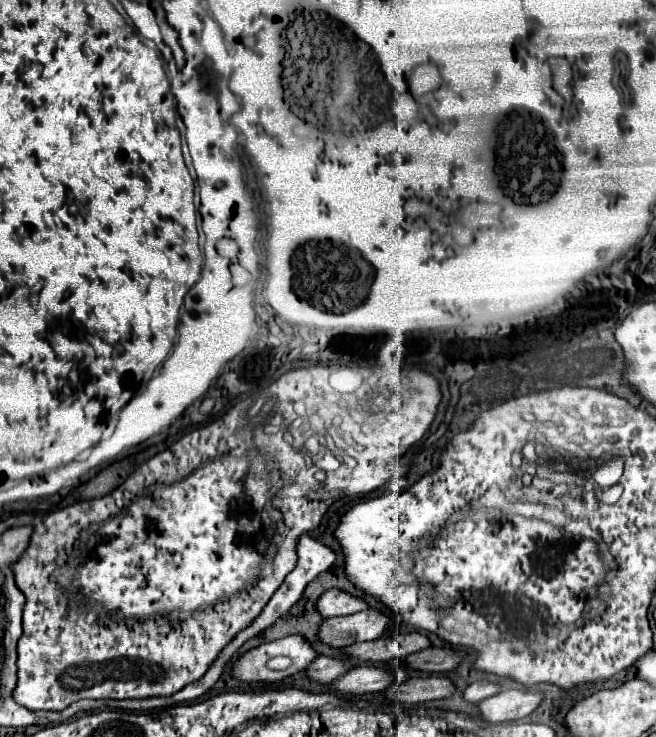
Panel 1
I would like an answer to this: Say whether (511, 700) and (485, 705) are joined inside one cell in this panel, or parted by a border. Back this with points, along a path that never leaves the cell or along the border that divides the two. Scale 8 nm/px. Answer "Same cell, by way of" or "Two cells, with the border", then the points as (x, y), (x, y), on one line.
Same cell, by way of (498, 702)

